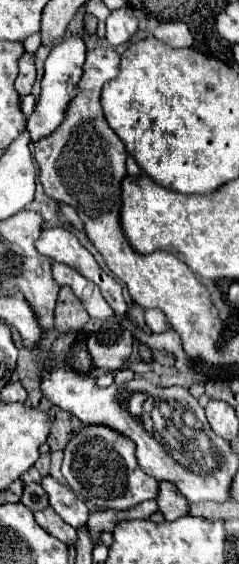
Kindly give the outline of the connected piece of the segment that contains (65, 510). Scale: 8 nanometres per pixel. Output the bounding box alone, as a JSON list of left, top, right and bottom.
[41,475,89,527]

